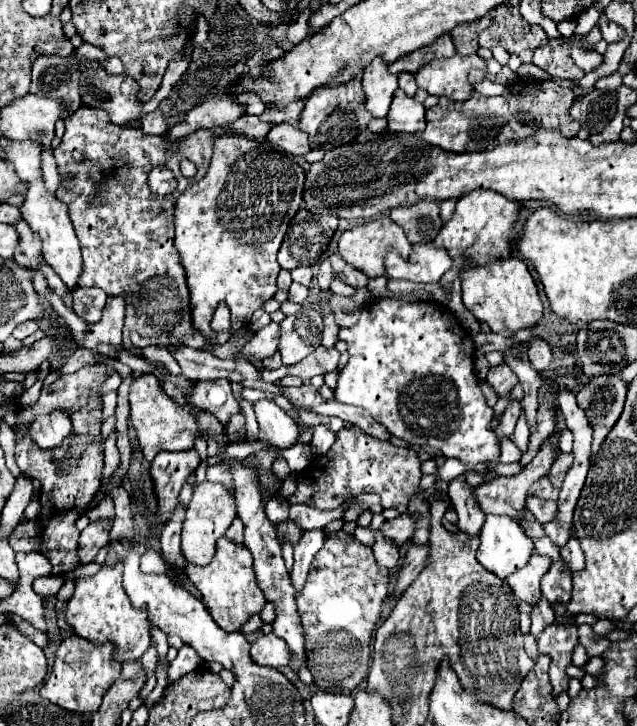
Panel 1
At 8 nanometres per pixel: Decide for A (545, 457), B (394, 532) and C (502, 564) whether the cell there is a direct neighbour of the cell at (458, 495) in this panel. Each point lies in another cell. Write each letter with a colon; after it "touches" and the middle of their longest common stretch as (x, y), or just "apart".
A: touches (477, 502)
B: apart
C: touches (481, 526)

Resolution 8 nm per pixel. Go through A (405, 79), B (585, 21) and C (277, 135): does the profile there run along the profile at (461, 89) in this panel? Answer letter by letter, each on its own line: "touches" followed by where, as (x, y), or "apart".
A: touches (415, 82)
B: apart
C: apart

